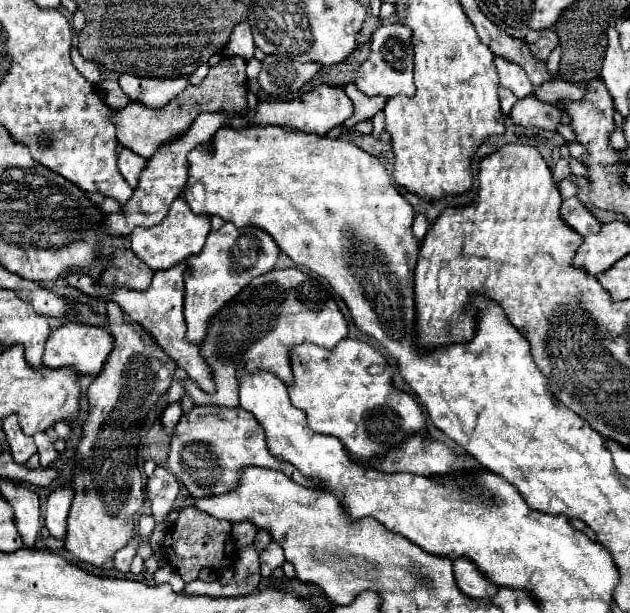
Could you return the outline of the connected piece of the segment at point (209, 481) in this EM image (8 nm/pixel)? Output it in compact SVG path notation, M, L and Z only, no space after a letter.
M192 407L190 413L184 413L180 421L174 427L172 441L170 441L170 457L168 457L168 469L174 473L174 477L188 489L190 495L218 495L226 493L230 487L236 485L238 469L242 467L266 467L276 469L286 475L296 475L294 467L290 463L282 463L282 459L274 459L266 447L266 433L262 431L262 425L244 409L214 409L214 407Z

